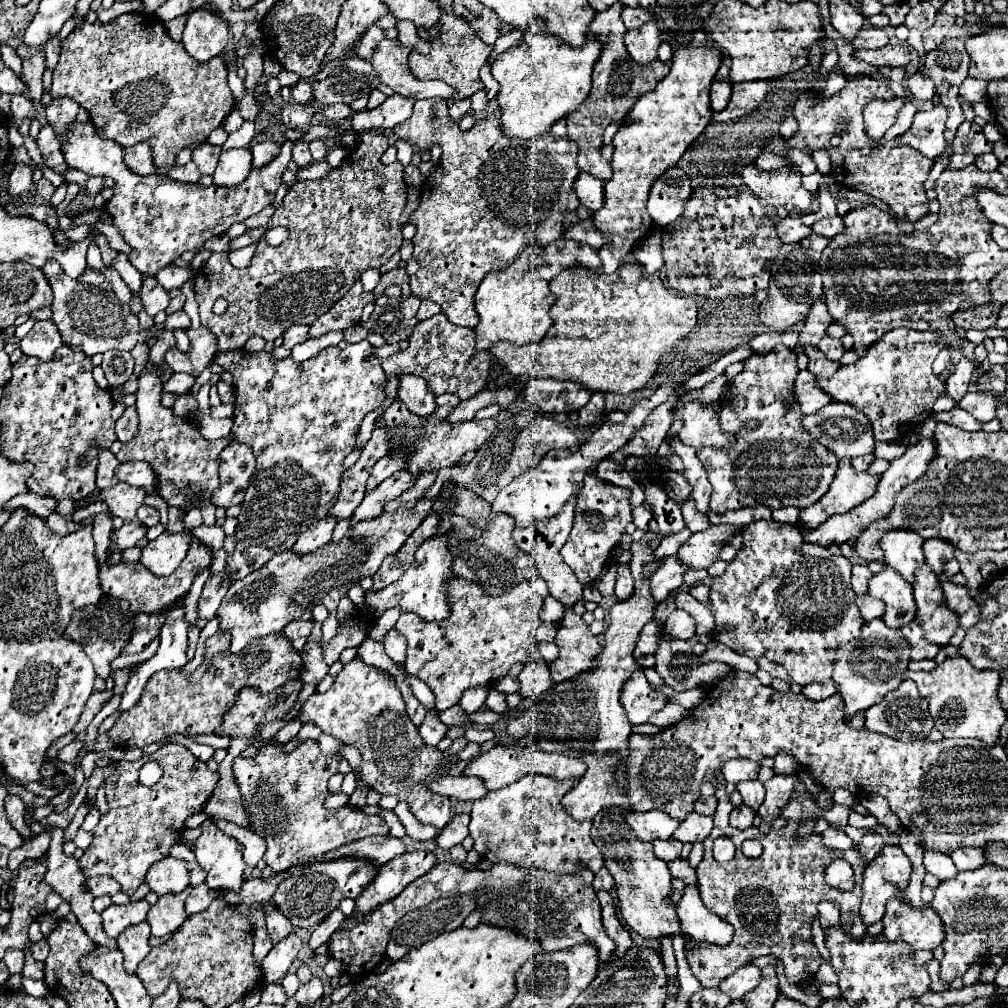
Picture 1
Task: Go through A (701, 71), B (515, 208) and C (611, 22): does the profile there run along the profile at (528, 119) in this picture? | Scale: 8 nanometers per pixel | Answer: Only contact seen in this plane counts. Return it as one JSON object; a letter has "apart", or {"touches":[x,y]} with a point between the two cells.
{"A":"apart","B":{"touches":[516,137]},"C":{"touches":[591,72]}}

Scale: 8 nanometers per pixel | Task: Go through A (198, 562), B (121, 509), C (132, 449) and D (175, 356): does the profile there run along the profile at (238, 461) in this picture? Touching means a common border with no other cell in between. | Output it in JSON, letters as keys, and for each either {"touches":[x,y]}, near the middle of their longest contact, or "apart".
{"A":"apart","B":"apart","C":{"touches":[219,468]},"D":"apart"}

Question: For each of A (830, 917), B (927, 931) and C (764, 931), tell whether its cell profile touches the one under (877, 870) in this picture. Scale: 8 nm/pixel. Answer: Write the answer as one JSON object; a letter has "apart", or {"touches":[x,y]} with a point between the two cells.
{"A":"apart","B":{"touches":[885,906]},"C":{"touches":[861,899]}}

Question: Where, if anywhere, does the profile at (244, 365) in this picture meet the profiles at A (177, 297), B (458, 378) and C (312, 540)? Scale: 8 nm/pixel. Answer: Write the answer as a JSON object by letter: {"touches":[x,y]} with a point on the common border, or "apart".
{"A":"apart","B":{"touches":[385,378]},"C":{"touches":[308,528]}}

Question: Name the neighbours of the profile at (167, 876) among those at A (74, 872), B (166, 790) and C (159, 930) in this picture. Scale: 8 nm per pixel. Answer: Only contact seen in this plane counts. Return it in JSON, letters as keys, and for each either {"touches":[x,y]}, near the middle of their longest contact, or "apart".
{"A":"apart","B":{"touches":[153,864]},"C":{"touches":[173,893]}}

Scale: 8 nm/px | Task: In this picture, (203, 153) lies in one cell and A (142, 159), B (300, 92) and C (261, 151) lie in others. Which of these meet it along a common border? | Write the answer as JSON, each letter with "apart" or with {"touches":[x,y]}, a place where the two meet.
{"A":"apart","B":"apart","C":"apart"}

